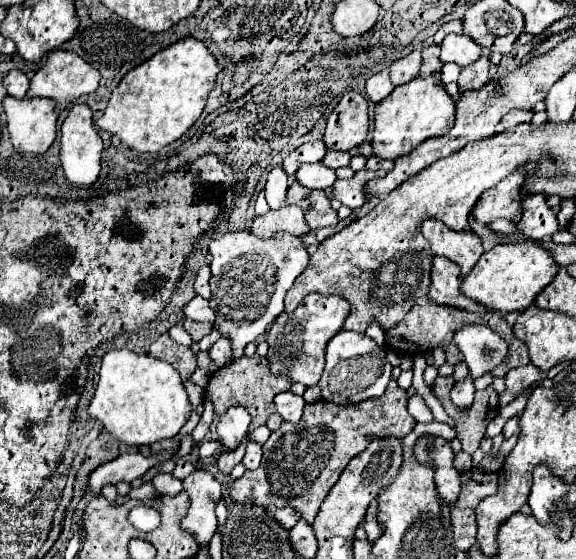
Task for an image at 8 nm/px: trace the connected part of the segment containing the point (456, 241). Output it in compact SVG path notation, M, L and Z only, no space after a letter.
M433 218L425 220L421 230L423 230L423 236L431 242L433 254L445 256L445 258L453 260L455 264L459 264L463 276L467 276L471 272L471 268L483 254L481 238L471 230L455 232Z

